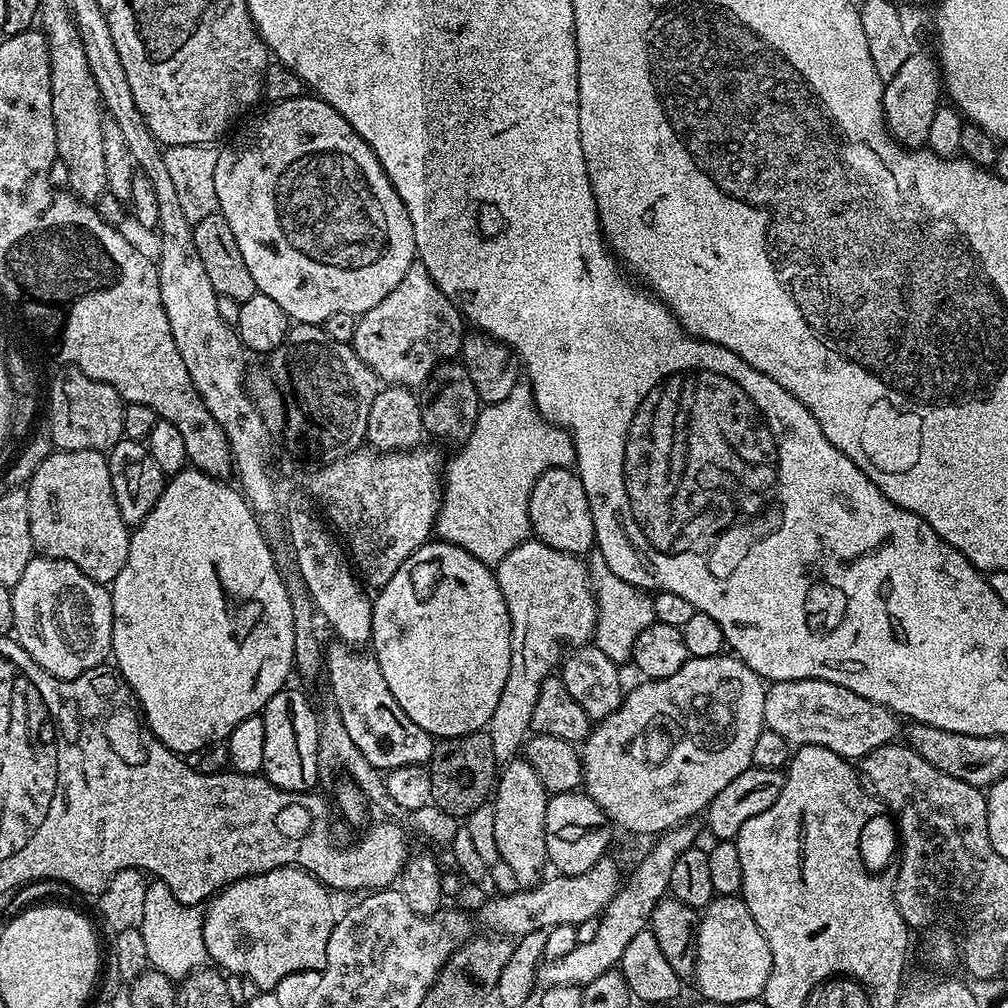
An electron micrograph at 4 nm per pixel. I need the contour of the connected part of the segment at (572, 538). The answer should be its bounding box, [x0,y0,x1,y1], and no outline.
[528,468,596,557]

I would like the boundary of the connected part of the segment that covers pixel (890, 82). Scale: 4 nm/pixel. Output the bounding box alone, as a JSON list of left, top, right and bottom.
[884,51,942,150]

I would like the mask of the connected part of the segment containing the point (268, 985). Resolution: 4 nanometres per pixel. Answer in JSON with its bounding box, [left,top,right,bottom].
[203,866,334,990]

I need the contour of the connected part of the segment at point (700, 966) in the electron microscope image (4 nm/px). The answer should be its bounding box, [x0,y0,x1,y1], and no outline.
[694,895,772,1006]

